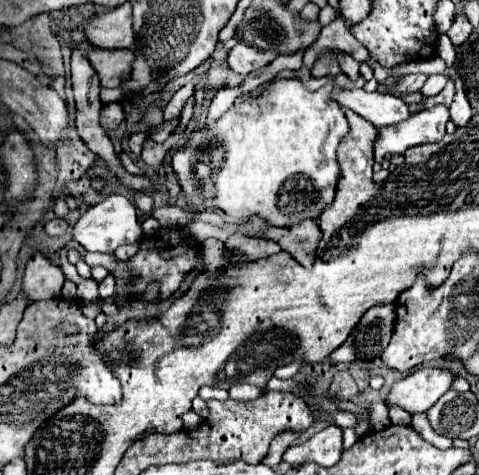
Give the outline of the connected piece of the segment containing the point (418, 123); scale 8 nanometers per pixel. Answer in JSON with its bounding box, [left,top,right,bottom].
[374,104,450,164]

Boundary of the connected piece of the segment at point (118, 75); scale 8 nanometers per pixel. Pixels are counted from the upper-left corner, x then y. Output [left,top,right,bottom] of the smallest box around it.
[88,48,134,88]

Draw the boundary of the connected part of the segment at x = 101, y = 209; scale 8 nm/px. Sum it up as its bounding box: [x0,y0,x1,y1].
[72,194,142,254]

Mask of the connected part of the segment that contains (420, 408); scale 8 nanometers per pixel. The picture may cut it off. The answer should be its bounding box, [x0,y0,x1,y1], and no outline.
[386,368,458,414]

